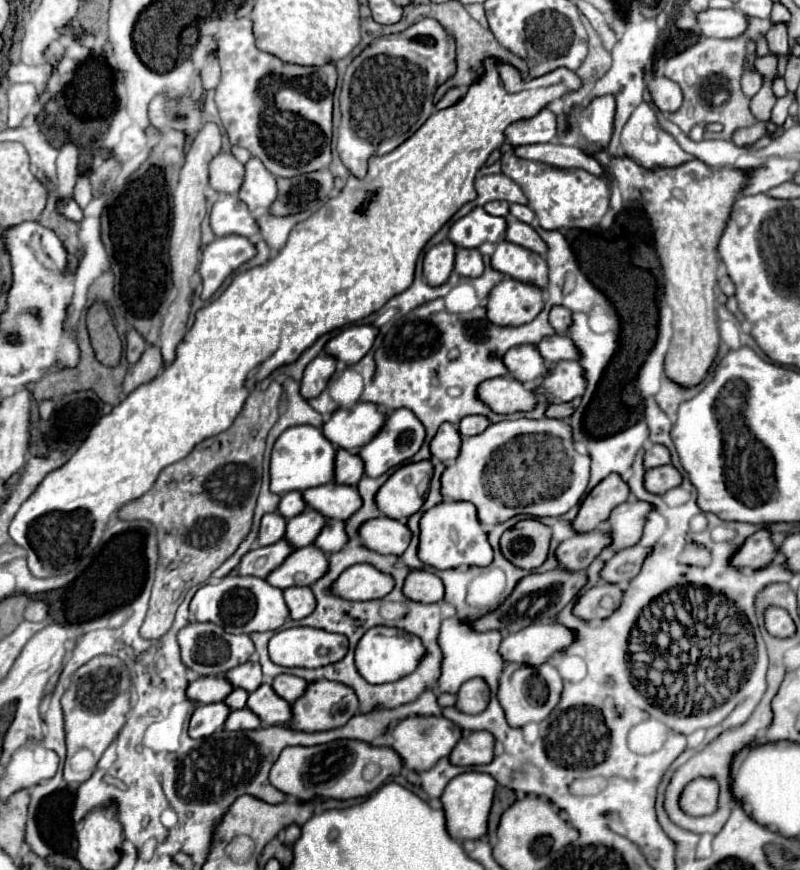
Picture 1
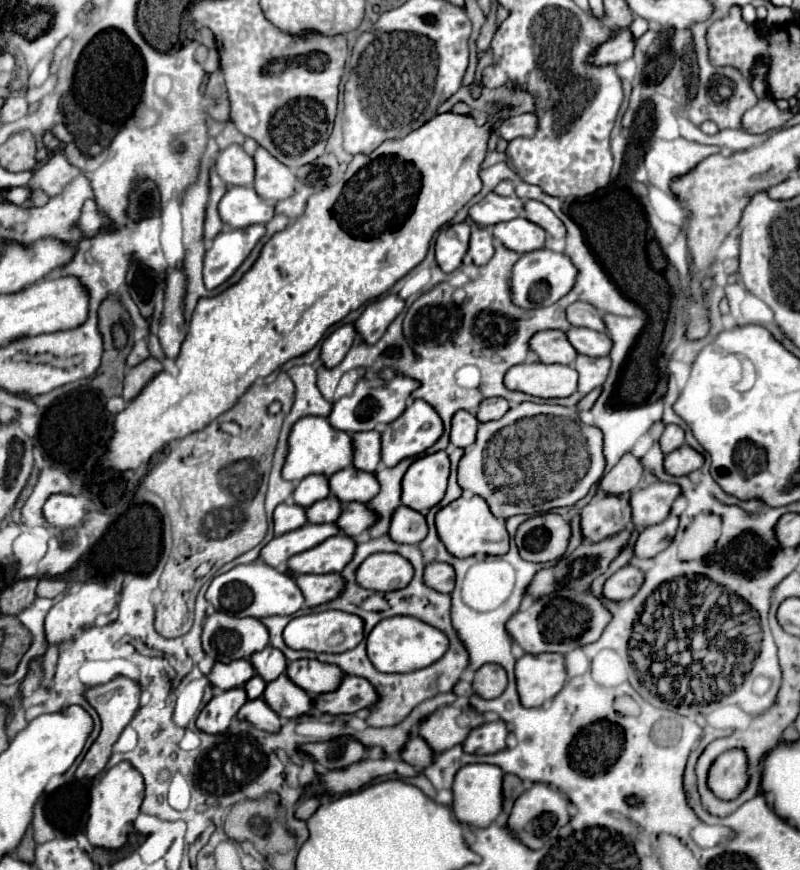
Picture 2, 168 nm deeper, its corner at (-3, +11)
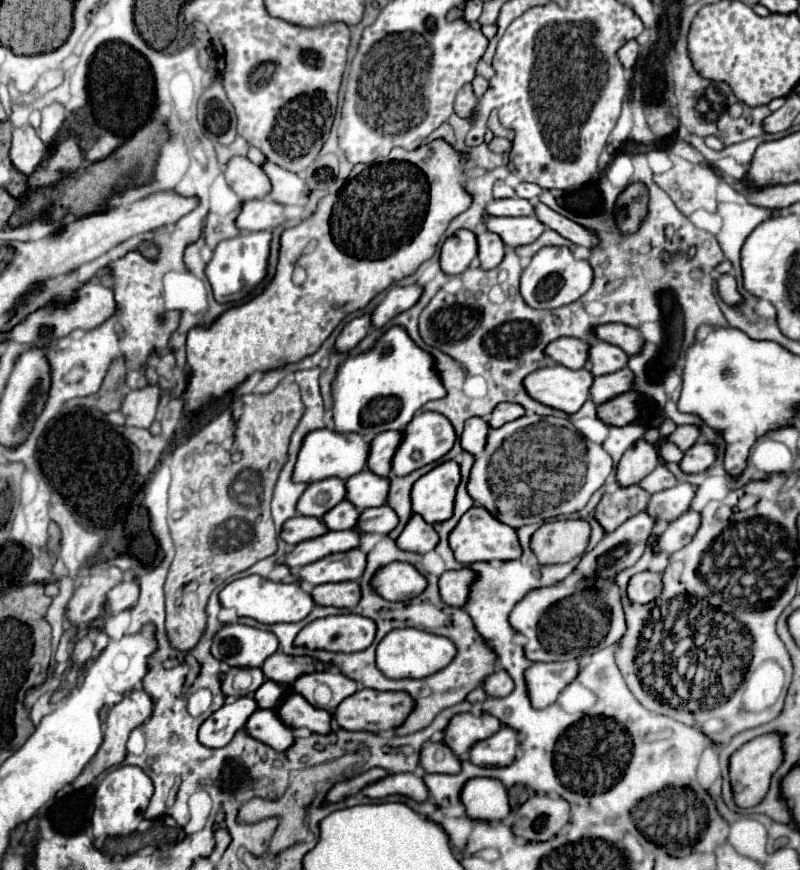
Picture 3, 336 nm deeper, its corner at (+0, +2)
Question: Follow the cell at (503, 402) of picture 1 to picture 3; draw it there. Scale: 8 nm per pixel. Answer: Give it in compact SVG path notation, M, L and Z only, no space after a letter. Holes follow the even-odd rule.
M551 365L531 373L523 385L539 403L565 413L577 413L589 399L593 375L587 369L573 371L563 365Z

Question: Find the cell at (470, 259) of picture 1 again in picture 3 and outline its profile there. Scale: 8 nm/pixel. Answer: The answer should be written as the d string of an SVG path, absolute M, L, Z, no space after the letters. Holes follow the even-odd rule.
M485 231L481 235L477 235L479 239L479 261L483 269L493 269L497 267L503 257L505 257L505 243L501 241L501 237L497 233Z

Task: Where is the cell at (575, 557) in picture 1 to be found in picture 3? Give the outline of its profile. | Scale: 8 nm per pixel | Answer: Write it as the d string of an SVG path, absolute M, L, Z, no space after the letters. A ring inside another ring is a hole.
M639 485L629 487L617 487L613 493L603 495L601 503L597 505L595 519L605 527L605 531L617 529L621 523L625 523L629 517L641 513L647 509L649 493L641 489Z

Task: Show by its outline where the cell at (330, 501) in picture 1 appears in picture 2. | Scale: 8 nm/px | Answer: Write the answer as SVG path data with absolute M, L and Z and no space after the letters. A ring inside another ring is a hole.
M348 466L344 470L338 470L328 478L332 494L340 502L370 502L378 494L378 480L374 480L374 474L362 472L354 466Z

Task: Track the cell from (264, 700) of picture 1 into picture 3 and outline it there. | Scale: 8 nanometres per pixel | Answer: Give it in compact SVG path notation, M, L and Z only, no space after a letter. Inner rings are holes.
M291 693L291 697L287 697L287 701L283 701L283 705L277 709L279 717L283 719L285 725L289 727L309 727L309 731L313 733L321 733L327 735L331 733L331 713L325 709L317 709L313 705L309 705L299 693Z

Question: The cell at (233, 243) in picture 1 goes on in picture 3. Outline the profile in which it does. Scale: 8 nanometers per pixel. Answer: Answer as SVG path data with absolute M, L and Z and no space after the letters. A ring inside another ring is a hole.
M271 231L241 233L217 245L205 273L213 287L213 295L219 303L235 303L245 299L267 277L267 261L271 249L269 245L271 245Z

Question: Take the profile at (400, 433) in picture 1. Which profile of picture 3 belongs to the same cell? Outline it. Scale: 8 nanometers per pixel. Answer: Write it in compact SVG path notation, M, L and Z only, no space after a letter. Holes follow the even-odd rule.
M433 411L417 413L405 429L407 437L403 439L403 445L399 445L399 453L395 453L393 461L395 475L409 475L415 469L439 461L457 441L451 421Z

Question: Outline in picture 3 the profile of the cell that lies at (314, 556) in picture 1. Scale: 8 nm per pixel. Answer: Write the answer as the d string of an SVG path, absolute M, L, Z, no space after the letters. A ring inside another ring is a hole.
M353 549L351 553L333 553L301 569L301 579L311 585L323 585L331 581L353 581L363 575L367 567L367 553Z

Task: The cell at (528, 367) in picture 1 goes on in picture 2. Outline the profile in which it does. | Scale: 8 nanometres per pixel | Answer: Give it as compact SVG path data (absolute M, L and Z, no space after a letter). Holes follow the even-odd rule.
M562 330L536 332L530 338L528 346L542 364L572 364L576 356L574 348L570 348L570 342L566 340Z

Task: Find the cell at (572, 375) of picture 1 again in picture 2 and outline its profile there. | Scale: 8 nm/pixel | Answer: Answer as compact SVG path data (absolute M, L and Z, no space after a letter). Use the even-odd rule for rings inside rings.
M578 354L574 360L574 370L578 372L578 392L586 396L590 390L598 388L602 380L606 380L606 368L610 368L610 358L590 358Z

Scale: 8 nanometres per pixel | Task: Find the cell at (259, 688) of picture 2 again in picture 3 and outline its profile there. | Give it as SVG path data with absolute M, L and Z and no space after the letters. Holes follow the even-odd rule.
M265 681L257 691L255 691L255 701L259 703L261 709L277 709L285 695L289 693L287 685L279 685L275 681Z

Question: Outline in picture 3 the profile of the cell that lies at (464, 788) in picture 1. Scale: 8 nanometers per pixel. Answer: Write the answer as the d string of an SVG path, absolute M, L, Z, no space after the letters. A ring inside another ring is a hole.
M477 777L467 781L461 793L461 801L471 819L501 821L511 811L507 789L501 781L489 777Z

